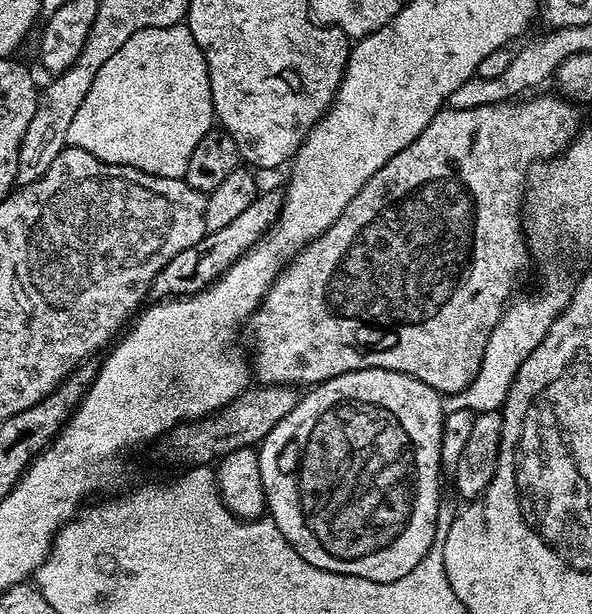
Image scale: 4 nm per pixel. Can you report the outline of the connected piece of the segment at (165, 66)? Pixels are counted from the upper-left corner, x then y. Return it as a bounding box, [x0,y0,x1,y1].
[67,22,215,179]

